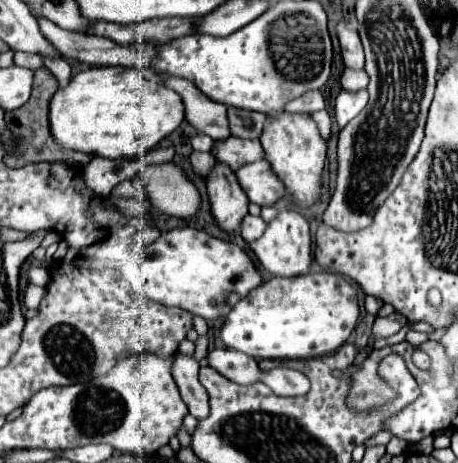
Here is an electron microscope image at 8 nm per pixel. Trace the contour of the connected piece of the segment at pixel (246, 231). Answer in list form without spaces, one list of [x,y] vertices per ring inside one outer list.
[[[246,214],[246,218],[242,220],[242,226],[240,226],[240,234],[246,242],[260,238],[264,234],[264,230],[266,230],[266,222],[260,216],[252,216],[252,214]]]

